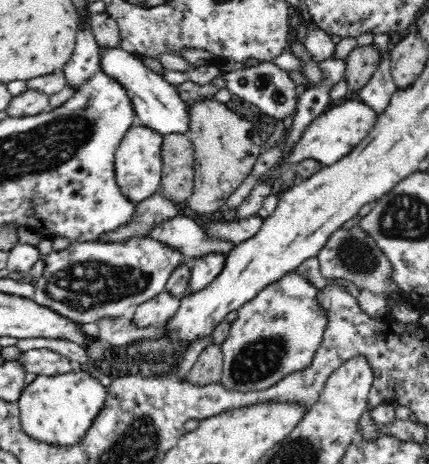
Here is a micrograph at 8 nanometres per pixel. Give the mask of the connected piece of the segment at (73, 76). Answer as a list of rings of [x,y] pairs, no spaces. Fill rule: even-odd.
[[[80,25],[78,28],[72,56],[63,68],[67,82],[76,90],[82,88],[82,84],[86,84],[86,80],[100,69],[102,49],[94,40],[89,28],[89,25]]]

